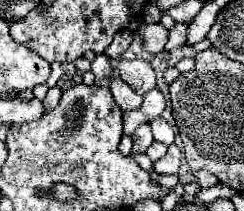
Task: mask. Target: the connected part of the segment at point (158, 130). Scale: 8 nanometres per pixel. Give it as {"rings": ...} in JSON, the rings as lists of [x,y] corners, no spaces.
{"rings":[[[155,118],[155,120],[151,122],[151,128],[153,128],[153,138],[155,138],[157,142],[165,142],[167,146],[173,144],[173,128],[171,128],[171,124],[169,124],[167,120]]]}

